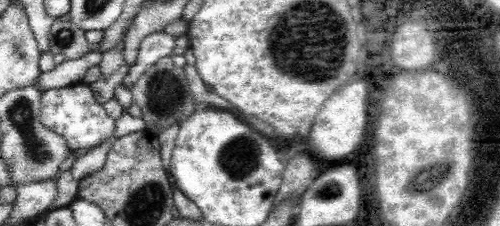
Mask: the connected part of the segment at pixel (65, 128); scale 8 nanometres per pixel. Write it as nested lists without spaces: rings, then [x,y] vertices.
[[[83,82],[64,88],[52,88],[52,90],[41,91],[41,122],[47,129],[66,139],[68,150],[78,150],[78,148],[94,148],[100,142],[108,140],[114,134],[114,119],[106,115],[104,108],[100,106],[93,97],[89,85]]]

